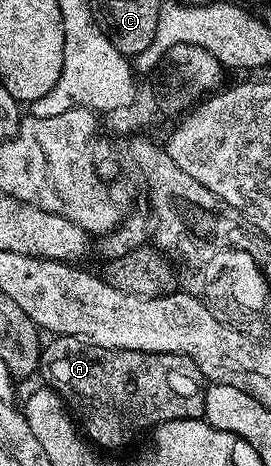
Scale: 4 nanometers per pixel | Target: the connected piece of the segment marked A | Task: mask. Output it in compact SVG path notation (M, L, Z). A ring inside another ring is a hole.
M55 335L50 340L39 354L38 376L47 380L46 388L59 394L92 446L119 449L142 429L151 431L173 419L203 417L205 385L185 355L93 347L76 337Z

